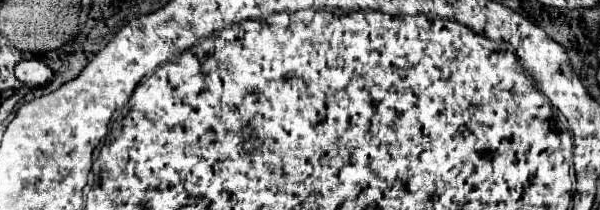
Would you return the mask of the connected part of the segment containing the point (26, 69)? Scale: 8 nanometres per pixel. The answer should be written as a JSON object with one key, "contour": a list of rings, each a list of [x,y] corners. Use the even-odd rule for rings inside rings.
{"contour":[[[30,59],[30,61],[20,61],[18,65],[16,65],[16,77],[22,81],[22,83],[26,83],[26,85],[30,85],[30,87],[40,87],[40,85],[44,85],[50,77],[52,77],[52,69],[44,63],[44,61],[40,61],[40,59]]]}

